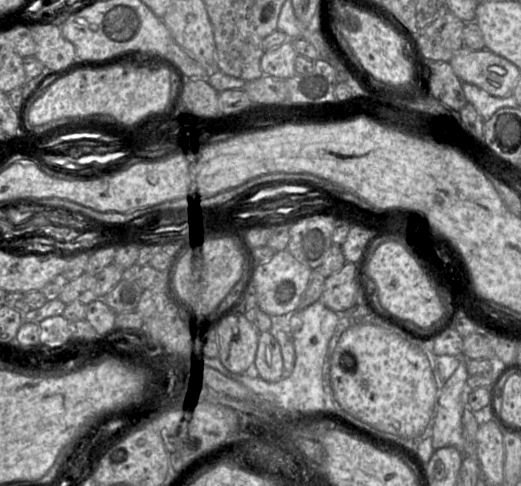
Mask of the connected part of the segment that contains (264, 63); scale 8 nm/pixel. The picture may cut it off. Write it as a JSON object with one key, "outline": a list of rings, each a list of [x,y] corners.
{"outline":[[[293,40],[264,51],[261,58],[261,69],[268,74],[281,79],[288,79],[296,74],[295,59],[297,53],[292,45]]]}

